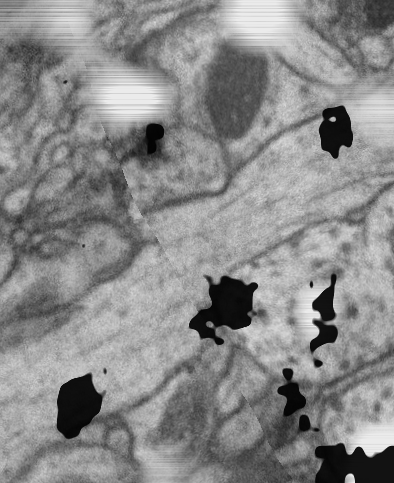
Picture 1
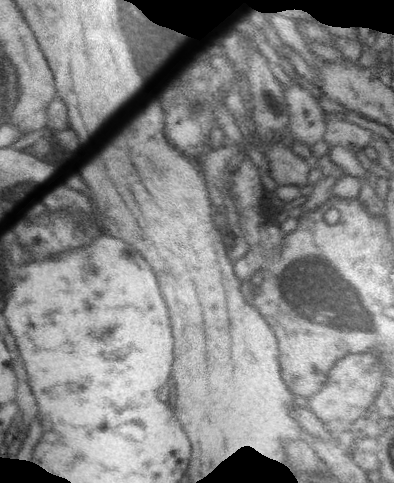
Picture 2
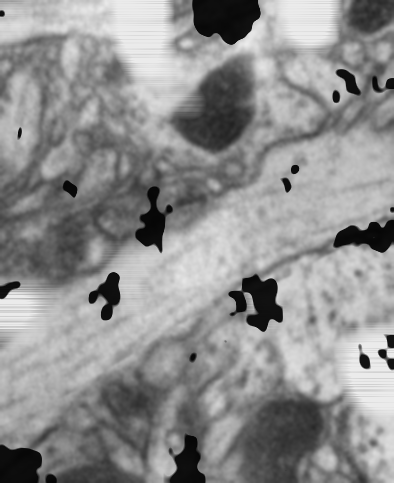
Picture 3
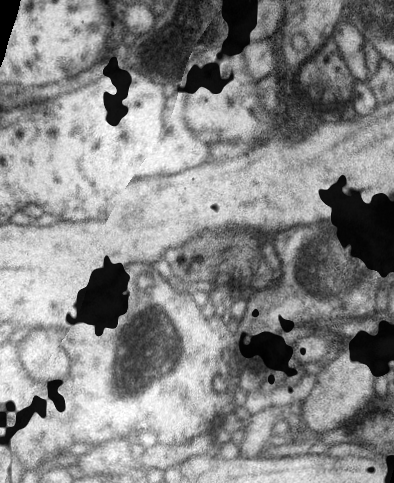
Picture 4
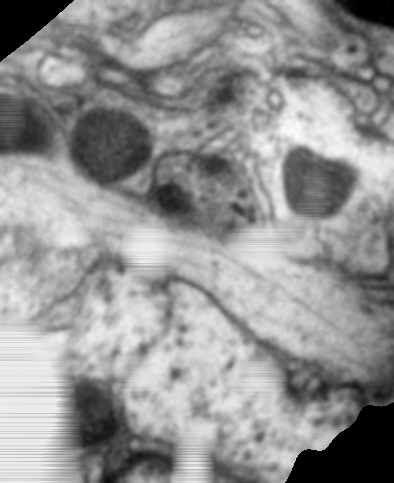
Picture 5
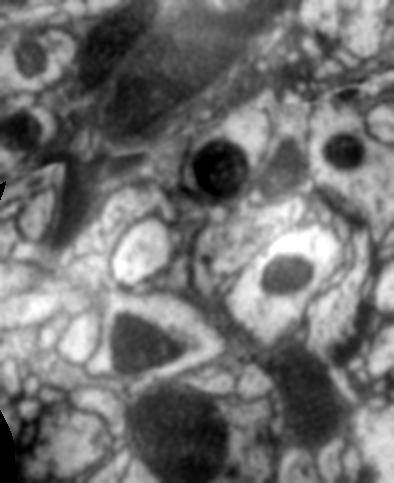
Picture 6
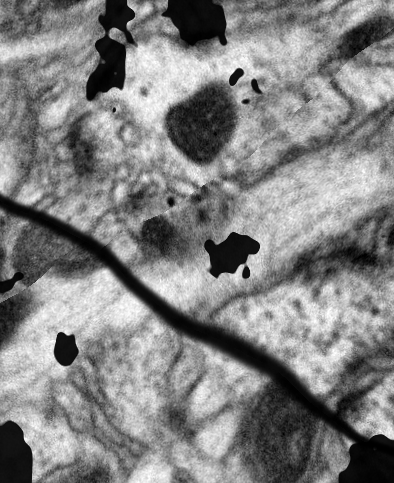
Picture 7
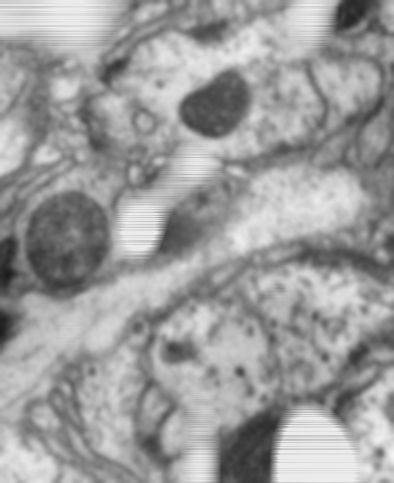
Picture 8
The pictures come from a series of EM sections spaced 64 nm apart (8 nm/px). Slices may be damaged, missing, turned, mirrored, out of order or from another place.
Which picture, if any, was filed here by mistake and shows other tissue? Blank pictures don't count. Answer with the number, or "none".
6

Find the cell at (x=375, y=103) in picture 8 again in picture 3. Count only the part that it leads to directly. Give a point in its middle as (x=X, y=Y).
(x=334, y=84)

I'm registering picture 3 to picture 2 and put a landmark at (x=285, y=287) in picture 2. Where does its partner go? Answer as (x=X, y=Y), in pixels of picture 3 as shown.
(x=222, y=140)

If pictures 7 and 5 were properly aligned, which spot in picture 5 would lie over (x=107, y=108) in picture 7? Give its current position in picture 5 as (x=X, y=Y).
(x=270, y=88)

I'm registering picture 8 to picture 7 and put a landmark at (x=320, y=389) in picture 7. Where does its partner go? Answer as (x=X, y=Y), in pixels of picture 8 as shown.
(x=324, y=380)

